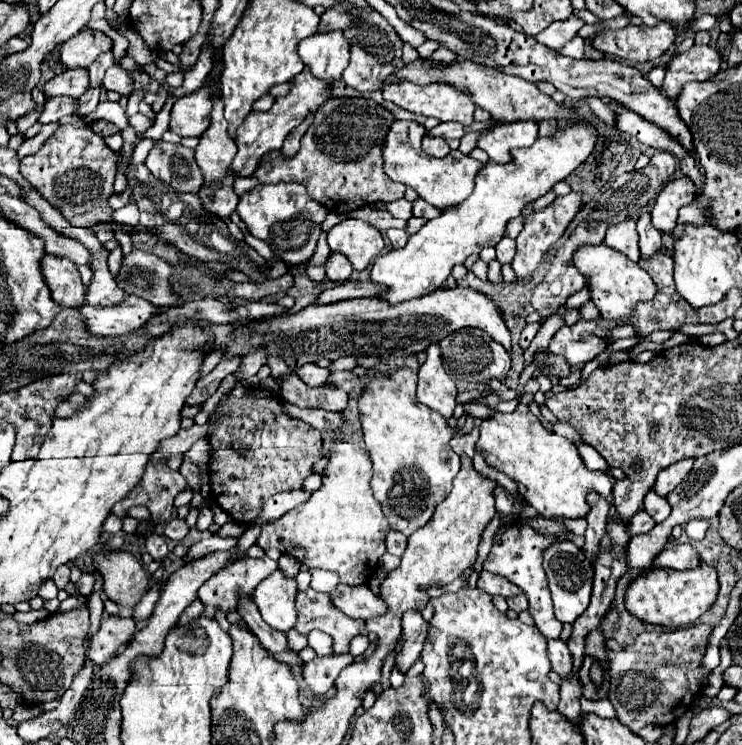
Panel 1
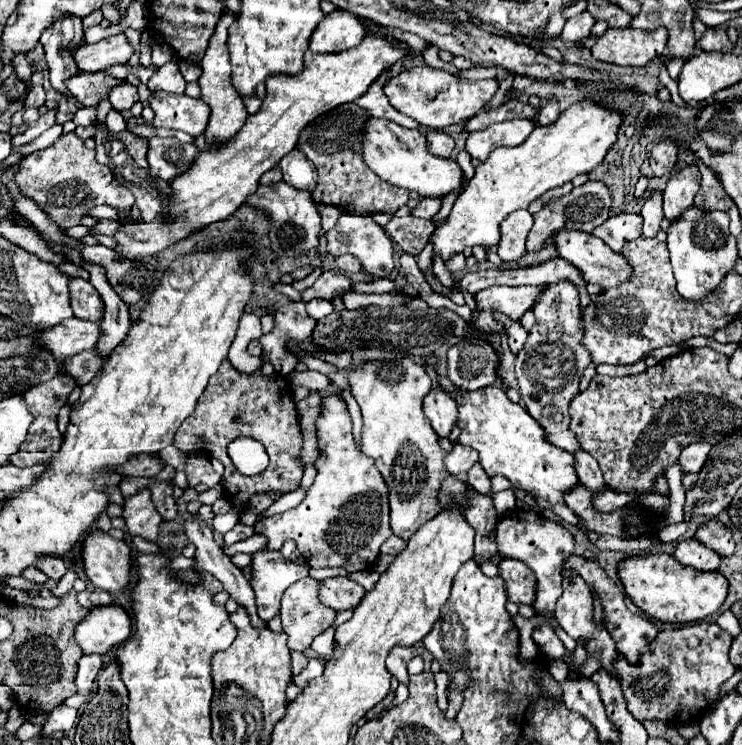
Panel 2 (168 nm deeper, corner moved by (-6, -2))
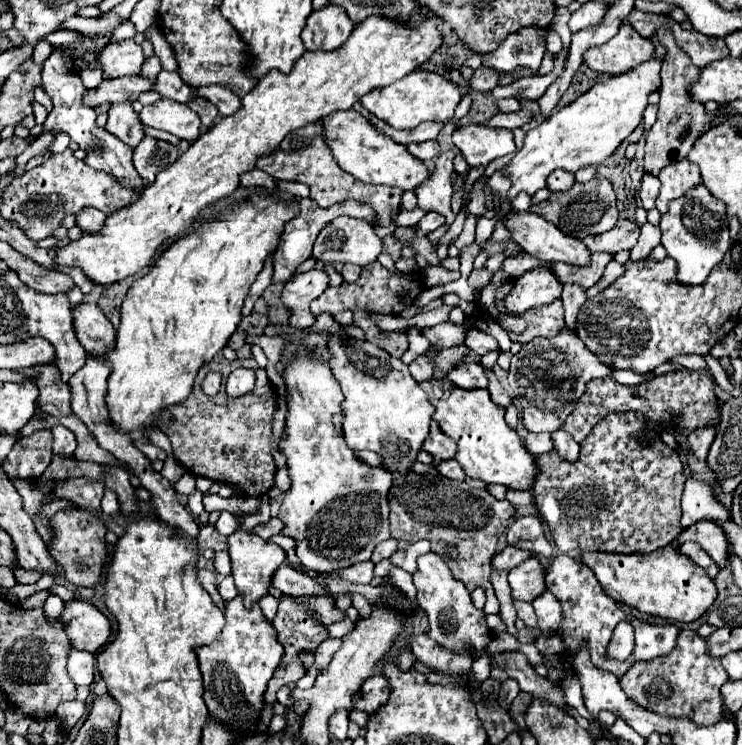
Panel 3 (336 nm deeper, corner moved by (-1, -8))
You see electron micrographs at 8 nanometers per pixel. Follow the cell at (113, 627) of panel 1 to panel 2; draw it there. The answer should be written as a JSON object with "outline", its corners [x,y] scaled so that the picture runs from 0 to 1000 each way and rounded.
{"outline":[[[155,811],[128,813],[101,843],[101,859],[115,878],[142,878],[177,851],[174,824]]]}

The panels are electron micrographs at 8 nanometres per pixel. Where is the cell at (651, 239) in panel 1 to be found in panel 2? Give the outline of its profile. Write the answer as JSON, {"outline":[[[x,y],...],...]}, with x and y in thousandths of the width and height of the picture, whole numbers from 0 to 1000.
{"outline":[[[880,255],[877,263],[869,268],[867,279],[864,279],[864,290],[867,290],[867,317],[869,319],[880,319],[888,311],[888,301],[894,293],[894,279],[891,279],[891,255]]]}

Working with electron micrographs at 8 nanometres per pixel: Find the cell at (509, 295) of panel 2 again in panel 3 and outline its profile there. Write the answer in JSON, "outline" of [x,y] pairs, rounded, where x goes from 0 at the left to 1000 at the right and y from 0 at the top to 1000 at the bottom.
{"outline":[[[725,357],[690,379],[690,392],[679,400],[679,411],[690,421],[706,421],[752,403],[755,392],[757,381],[747,373],[741,357]]]}

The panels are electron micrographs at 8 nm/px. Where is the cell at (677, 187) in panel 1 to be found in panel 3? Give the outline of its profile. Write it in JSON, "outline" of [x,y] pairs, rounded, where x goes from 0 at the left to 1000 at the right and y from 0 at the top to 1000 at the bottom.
{"outline":[[[916,215],[914,220],[898,223],[887,234],[887,239],[892,244],[892,252],[889,252],[889,260],[884,268],[884,279],[889,282],[889,287],[898,287],[903,268],[916,266],[919,260],[925,260],[925,255],[930,255],[946,244],[941,223],[935,223],[927,215]]]}

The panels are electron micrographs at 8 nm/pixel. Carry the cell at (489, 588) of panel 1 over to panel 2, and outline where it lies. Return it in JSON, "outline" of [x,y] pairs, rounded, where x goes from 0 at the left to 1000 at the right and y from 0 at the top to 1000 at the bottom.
{"outline":[[[678,749],[673,757],[673,770],[683,784],[689,808],[694,811],[721,808],[721,773],[716,773],[716,762],[710,762],[708,757],[699,757],[699,752]]]}

